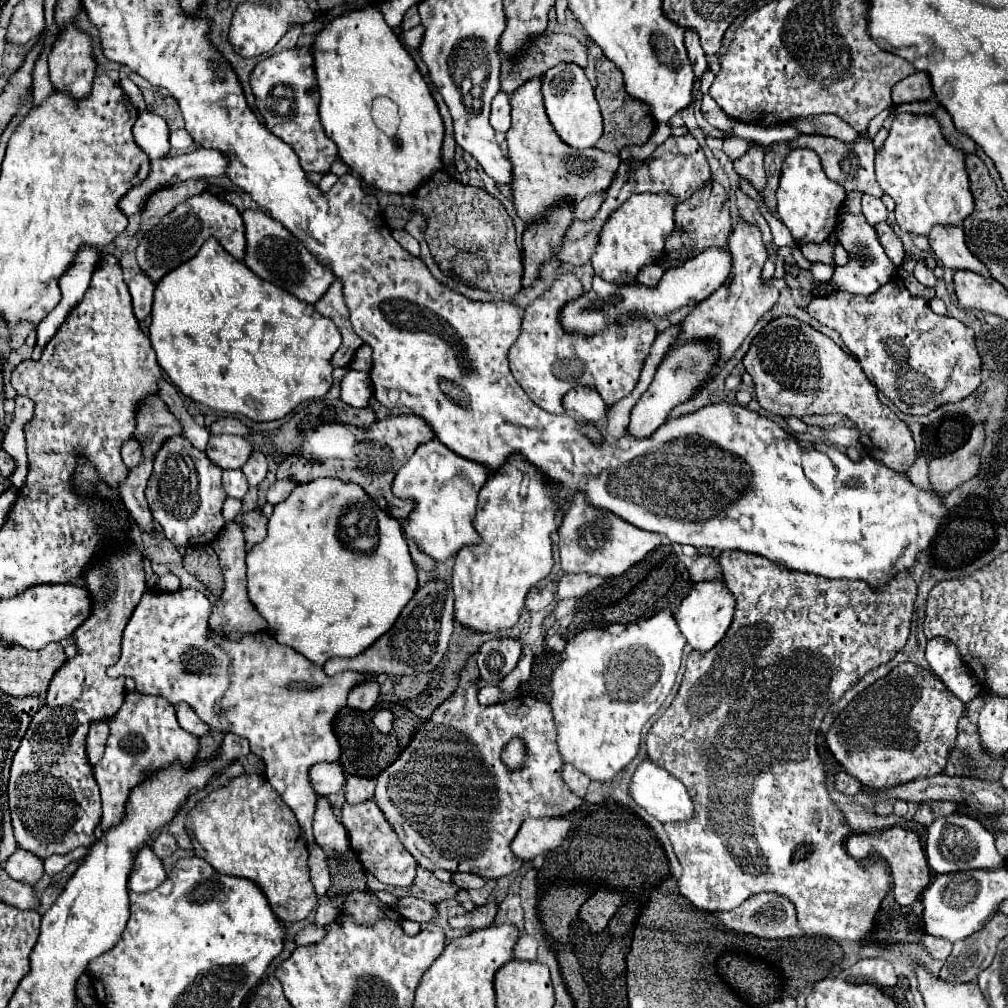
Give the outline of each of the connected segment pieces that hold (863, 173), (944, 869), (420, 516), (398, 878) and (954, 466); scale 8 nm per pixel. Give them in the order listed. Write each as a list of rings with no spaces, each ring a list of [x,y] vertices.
[[[800,134],[792,144],[790,148],[810,148],[814,150],[820,160],[822,160],[822,166],[824,166],[824,172],[830,180],[838,182],[840,186],[844,186],[846,192],[852,192],[852,190],[860,190],[860,192],[866,192],[870,196],[876,196],[880,198],[884,192],[880,190],[878,182],[876,182],[876,176],[874,176],[874,148],[872,148],[872,142],[862,136],[862,142],[856,142],[856,144],[846,144],[846,142],[838,142],[836,138],[826,138],[826,136],[810,136],[810,134]]]
[[[950,814],[946,818],[938,818],[928,828],[926,838],[926,860],[928,866],[936,874],[948,874],[948,872],[962,872],[962,870],[996,870],[1002,866],[1002,856],[998,854],[994,846],[994,836],[984,830],[984,826],[966,816],[966,814]]]
[[[430,440],[418,446],[416,454],[402,466],[392,484],[396,496],[412,498],[416,502],[406,524],[408,538],[412,538],[430,558],[440,562],[454,556],[466,544],[478,544],[472,518],[478,492],[486,480],[486,470],[482,470],[482,466],[458,458],[452,450],[446,450],[442,442]]]
[[[374,800],[362,802],[358,806],[344,804],[342,824],[348,832],[350,848],[356,852],[356,856],[362,862],[362,866],[366,868],[366,872],[370,872],[374,878],[378,878],[382,884],[388,884],[388,886],[406,888],[412,884],[418,864],[414,862],[412,854],[406,852],[402,842],[398,840],[398,834],[394,832],[390,822],[382,816],[382,810],[378,810],[378,804]]]
[[[974,426],[968,442],[956,452],[934,458],[928,464],[930,474],[930,490],[938,496],[950,494],[956,486],[974,478],[980,468],[980,450],[984,444],[984,428]]]

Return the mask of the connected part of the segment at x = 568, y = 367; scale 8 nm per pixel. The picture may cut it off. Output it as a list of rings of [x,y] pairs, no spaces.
[[[558,274],[552,286],[526,308],[520,336],[508,350],[508,362],[516,382],[536,406],[552,414],[566,412],[562,408],[562,396],[576,386],[594,386],[608,406],[628,396],[640,378],[640,370],[656,338],[656,328],[646,318],[614,322],[592,336],[562,330],[560,310],[570,300],[582,296],[582,292],[582,282],[574,274]]]

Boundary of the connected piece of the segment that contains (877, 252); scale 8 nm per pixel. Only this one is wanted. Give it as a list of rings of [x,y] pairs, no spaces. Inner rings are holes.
[[[848,212],[840,218],[836,232],[838,232],[838,242],[850,254],[850,260],[844,266],[834,270],[834,278],[832,278],[834,290],[842,290],[842,292],[850,292],[850,294],[862,294],[862,296],[874,294],[880,286],[884,286],[892,278],[892,274],[896,270],[896,266],[886,256],[878,236],[876,236],[874,226],[870,226],[862,214],[850,214]]]

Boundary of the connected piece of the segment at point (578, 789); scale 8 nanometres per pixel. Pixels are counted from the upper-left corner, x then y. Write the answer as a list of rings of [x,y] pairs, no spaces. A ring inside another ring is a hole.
[[[566,764],[566,766],[564,766],[562,776],[564,776],[566,784],[568,784],[568,786],[570,786],[570,788],[572,788],[576,794],[586,796],[584,792],[586,792],[586,788],[588,788],[588,784],[590,784],[590,778],[588,778],[586,774],[582,774],[582,772],[580,772],[580,770],[576,770],[574,766]]]

